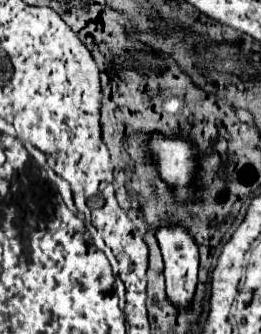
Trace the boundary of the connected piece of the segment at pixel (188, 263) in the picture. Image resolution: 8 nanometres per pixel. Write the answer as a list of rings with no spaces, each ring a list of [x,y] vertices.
[[[180,225],[158,229],[158,245],[164,255],[168,301],[176,311],[190,309],[196,293],[198,247],[192,235]]]

